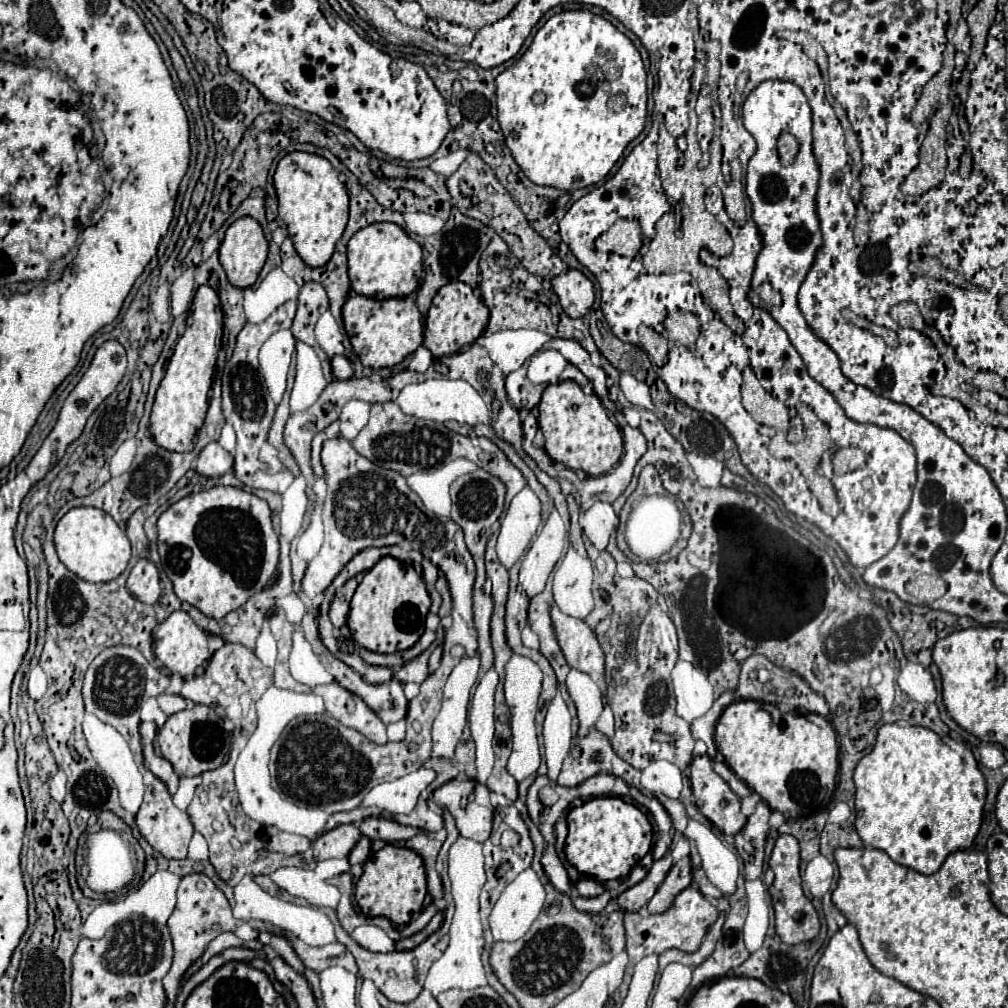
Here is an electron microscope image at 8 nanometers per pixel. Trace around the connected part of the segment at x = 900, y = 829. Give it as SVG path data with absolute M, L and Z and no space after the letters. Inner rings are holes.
M882 725L876 743L854 769L856 785L856 831L866 847L882 849L892 861L920 871L924 875L936 873L944 859L960 849L968 849L982 823L982 807L986 799L986 783L978 769L972 751L950 739L940 737L932 729L914 725Z

